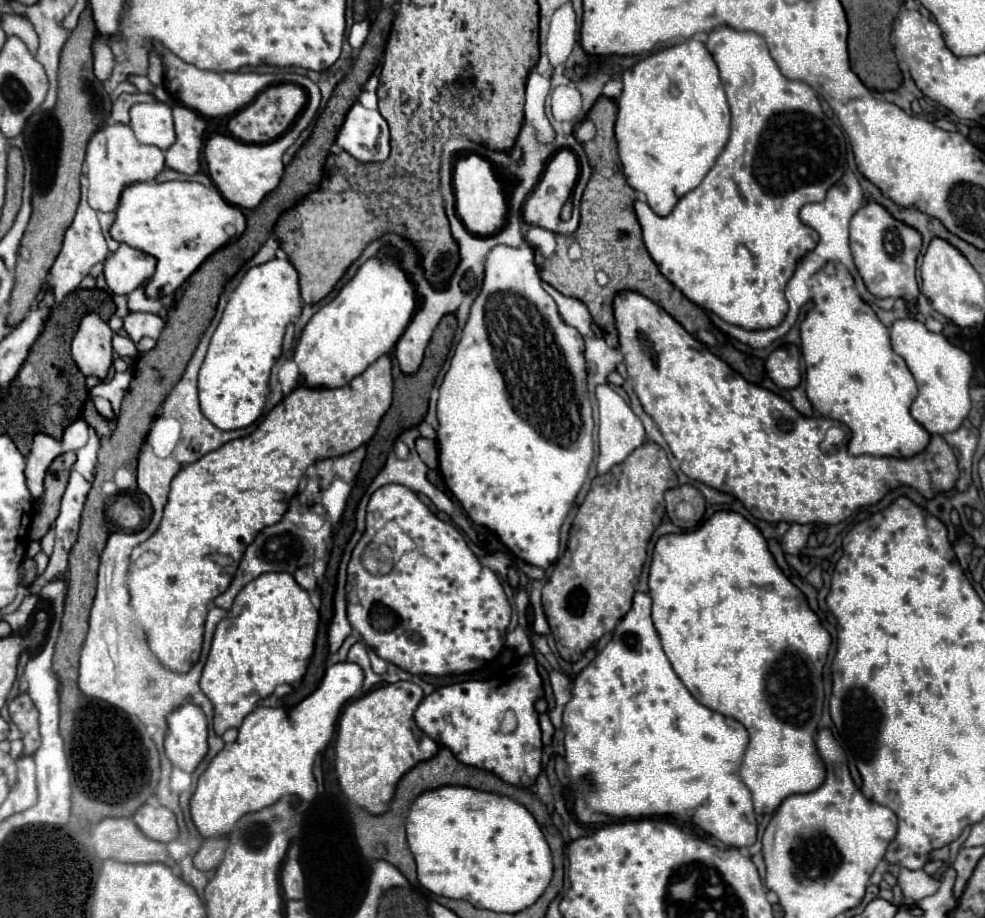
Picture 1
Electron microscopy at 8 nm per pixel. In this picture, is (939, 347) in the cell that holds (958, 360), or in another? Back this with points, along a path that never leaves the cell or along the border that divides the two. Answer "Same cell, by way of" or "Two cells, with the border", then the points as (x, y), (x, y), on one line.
Same cell, by way of (946, 357)

